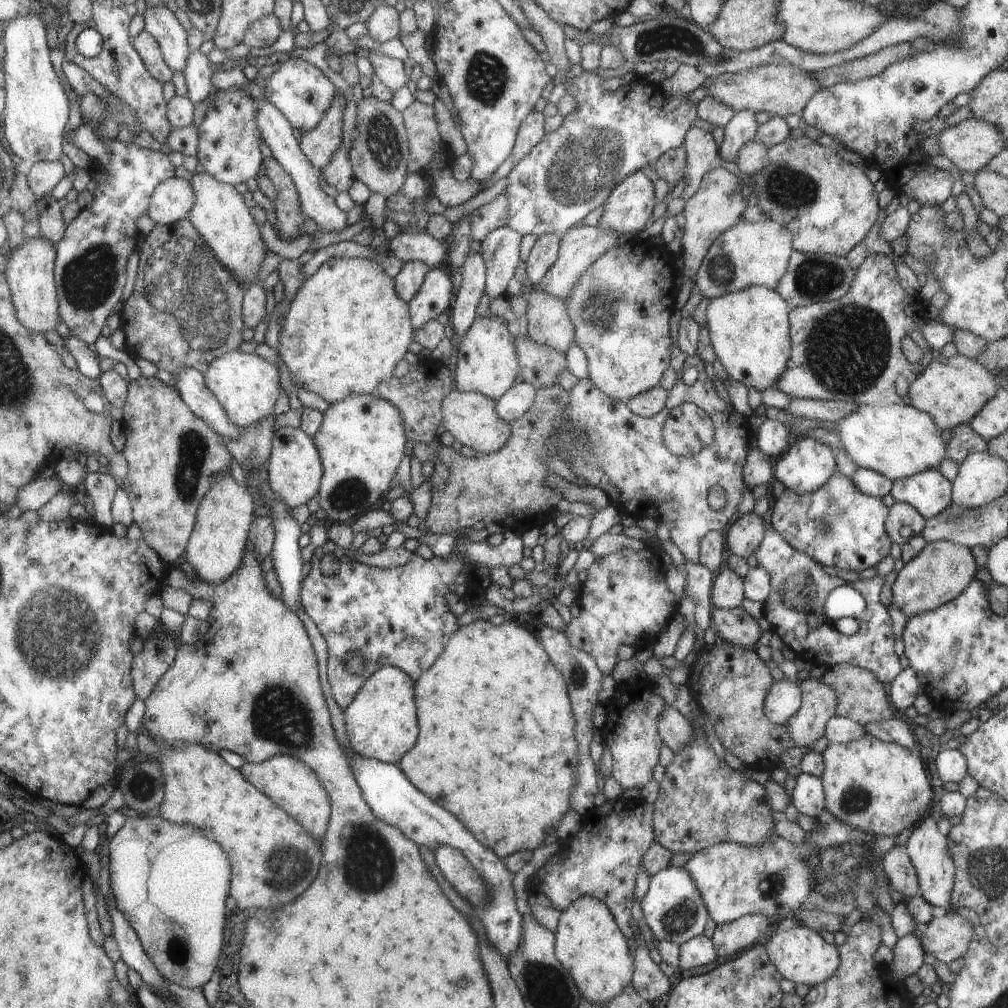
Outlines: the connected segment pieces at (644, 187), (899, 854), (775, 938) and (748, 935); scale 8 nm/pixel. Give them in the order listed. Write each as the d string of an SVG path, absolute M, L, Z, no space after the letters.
M637 170L614 186L602 202L604 212L596 225L602 229L614 230L619 235L641 231L655 203L653 184L643 172Z
M895 845L882 856L881 870L895 898L907 900L918 891L918 878L907 856L905 845Z
M803 925L785 931L777 930L763 945L771 962L779 969L779 974L796 985L810 986L825 981L835 972L840 961L838 950L835 950L833 944L823 942L817 931Z
M751 913L728 923L717 923L710 938L717 956L731 956L757 943L757 938L767 932L769 921L762 914Z

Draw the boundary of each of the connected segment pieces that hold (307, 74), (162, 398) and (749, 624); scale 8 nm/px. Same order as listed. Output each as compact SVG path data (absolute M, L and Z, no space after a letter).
M290 58L279 64L279 70L274 72L267 82L260 82L266 100L282 112L292 128L300 130L301 133L307 133L315 128L315 125L325 116L326 110L330 109L330 102L337 93L335 87L320 68L318 69L302 59Z
M142 376L126 387L121 422L128 471L122 478L122 490L128 496L140 536L171 566L186 550L199 502L210 489L212 475L229 473L232 456L222 445L222 436L189 410L175 387Z
M741 606L729 610L713 608L710 622L724 642L746 648L755 648L756 641L762 632L757 625L757 620Z

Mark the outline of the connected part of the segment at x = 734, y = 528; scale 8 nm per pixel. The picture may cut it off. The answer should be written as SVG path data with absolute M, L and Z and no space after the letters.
M751 511L737 515L735 522L722 533L724 544L731 554L747 559L757 552L759 542L762 542L761 538L764 537L763 532L766 530L763 528L761 516Z

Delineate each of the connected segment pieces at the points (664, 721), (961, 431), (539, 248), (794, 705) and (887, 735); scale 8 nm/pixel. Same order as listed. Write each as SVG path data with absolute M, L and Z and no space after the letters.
M664 704L656 729L663 744L668 746L673 753L679 752L694 739L690 722L673 705Z
M961 423L952 428L953 435L946 444L946 458L956 462L958 466L972 452L985 452L988 442L976 433L968 423Z
M545 233L534 241L525 261L528 282L537 286L542 276L554 265L558 258L561 236L558 233Z
M783 677L772 684L766 694L763 710L772 726L786 724L800 705L800 690L796 681Z
M891 716L882 721L866 722L862 729L879 740L898 743L908 749L917 749L916 739L909 732L909 722L904 717Z

